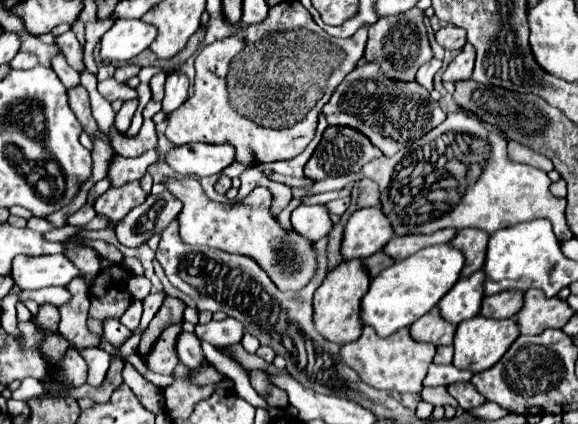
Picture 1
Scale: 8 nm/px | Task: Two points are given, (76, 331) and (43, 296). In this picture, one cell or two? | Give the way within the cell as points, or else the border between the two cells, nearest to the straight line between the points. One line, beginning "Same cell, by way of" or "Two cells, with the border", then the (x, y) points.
Two cells, with the border (59, 308), (60, 306), (67, 304), (71, 300), (70, 291), (66, 287)

